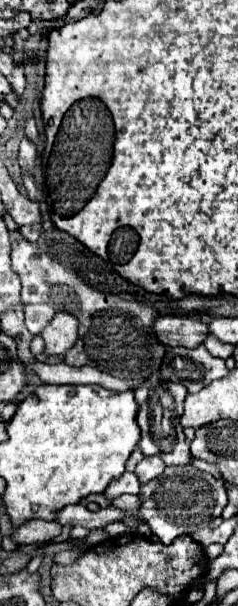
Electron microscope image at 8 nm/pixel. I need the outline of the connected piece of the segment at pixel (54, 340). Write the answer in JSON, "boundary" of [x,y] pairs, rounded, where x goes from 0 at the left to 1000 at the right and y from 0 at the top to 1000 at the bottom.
{"boundary":[[[239,515],[172,548],[189,561],[189,584],[265,584],[307,574],[324,561],[324,528],[282,515]]]}

